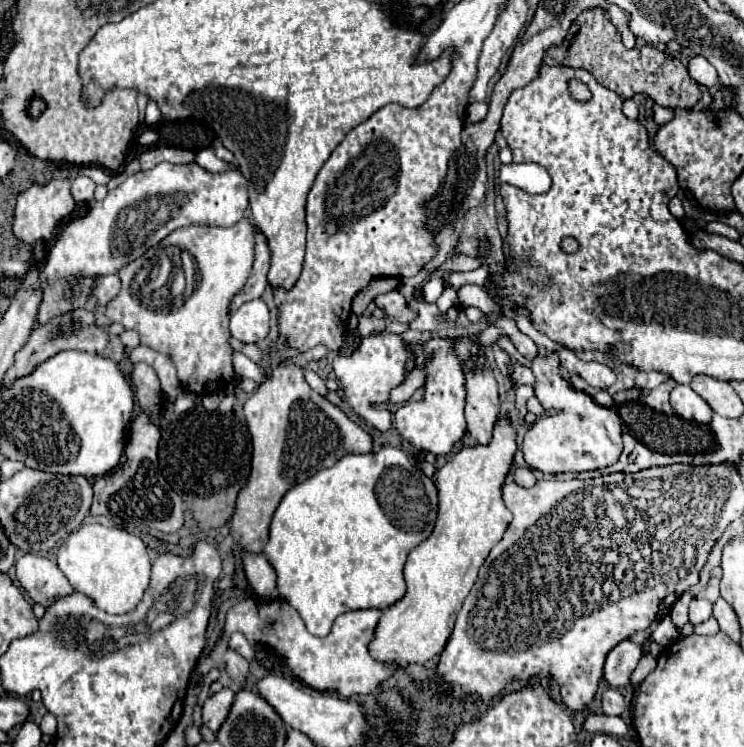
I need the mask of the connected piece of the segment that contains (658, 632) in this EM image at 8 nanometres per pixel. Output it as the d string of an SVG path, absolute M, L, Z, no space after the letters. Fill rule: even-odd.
M664 616L662 620L658 620L658 624L654 626L652 636L650 636L650 640L662 640L662 646L672 644L676 638L678 638L678 630L670 616Z

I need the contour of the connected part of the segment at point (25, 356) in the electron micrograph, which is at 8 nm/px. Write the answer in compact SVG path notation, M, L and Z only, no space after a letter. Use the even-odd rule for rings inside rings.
M76 308L74 312L54 316L54 320L48 320L46 324L36 324L26 346L16 352L14 364L2 380L2 388L10 388L10 384L14 384L14 380L28 376L30 372L34 372L34 368L38 368L38 364L42 364L42 360L48 360L50 356L54 356L62 350L84 350L84 352L98 352L100 354L108 346L108 342L110 342L108 332L96 324L96 316L90 310Z

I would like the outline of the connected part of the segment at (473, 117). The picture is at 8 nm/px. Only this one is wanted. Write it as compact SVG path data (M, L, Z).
M484 102L482 104L470 104L466 110L466 122L472 122L472 124L482 122L486 118L486 110L488 110L488 106Z

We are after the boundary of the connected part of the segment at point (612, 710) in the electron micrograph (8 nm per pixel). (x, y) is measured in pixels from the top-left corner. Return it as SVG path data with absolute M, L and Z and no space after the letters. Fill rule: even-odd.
M608 688L608 690L602 694L602 710L604 710L604 714L608 714L608 716L620 716L620 714L626 710L624 696L620 694L620 690Z

